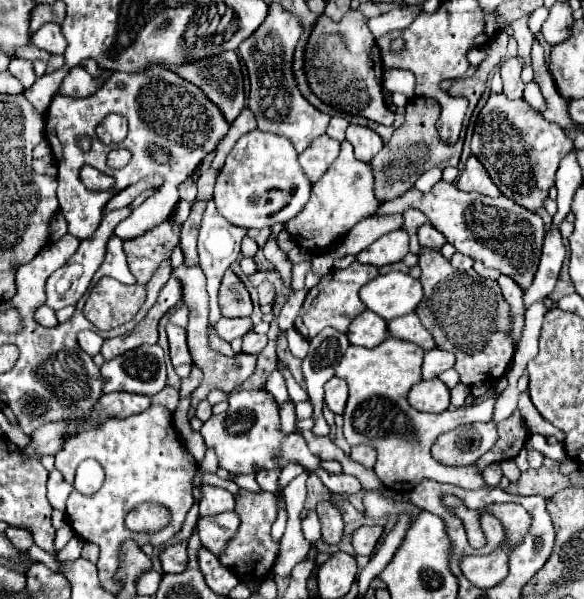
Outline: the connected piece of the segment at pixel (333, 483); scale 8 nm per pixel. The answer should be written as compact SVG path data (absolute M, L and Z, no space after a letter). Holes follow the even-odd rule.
M269 391L231 393L229 395L229 409L225 413L205 421L203 427L201 427L201 435L203 435L203 439L209 447L215 447L217 457L219 457L219 465L223 469L231 471L231 473L237 473L237 475L253 473L255 465L261 467L261 469L273 469L277 465L275 457L279 457L281 467L289 461L297 461L297 463L305 465L305 469L319 475L321 481L333 493L351 495L351 493L359 493L363 489L359 479L353 477L353 475L331 475L331 473L319 469L319 457L315 457L309 451L307 441L303 439L301 433L293 433L293 435L283 435L281 433L279 407L275 405L275 399ZM235 395L239 395L239 399L233 399Z

